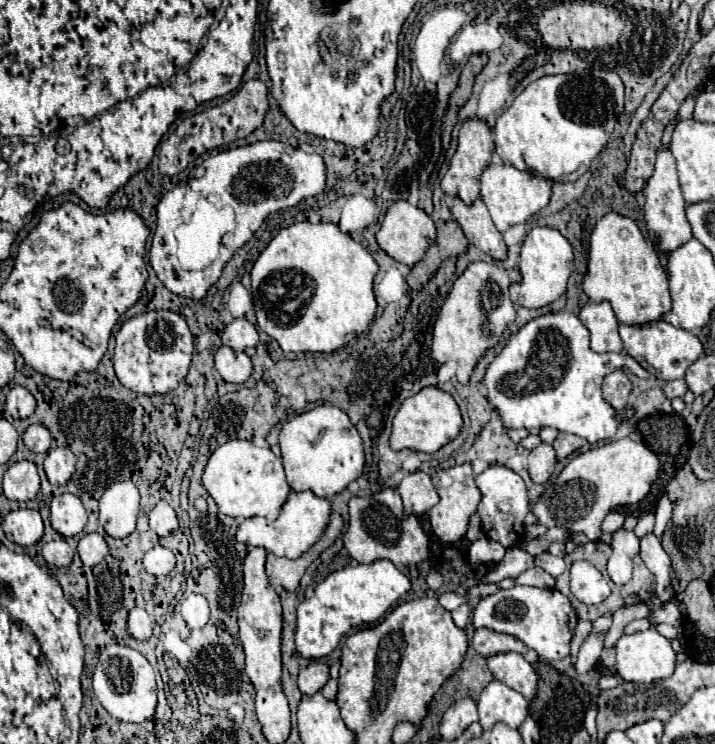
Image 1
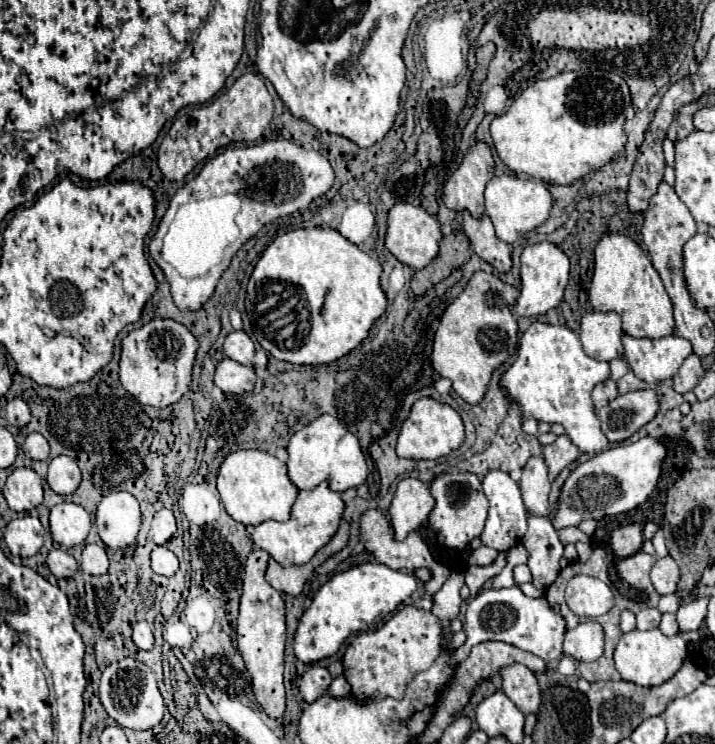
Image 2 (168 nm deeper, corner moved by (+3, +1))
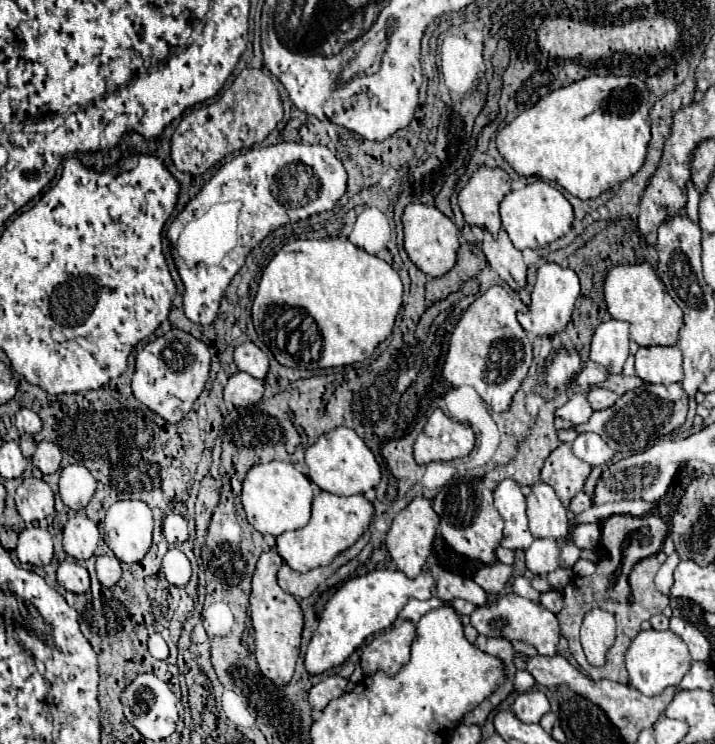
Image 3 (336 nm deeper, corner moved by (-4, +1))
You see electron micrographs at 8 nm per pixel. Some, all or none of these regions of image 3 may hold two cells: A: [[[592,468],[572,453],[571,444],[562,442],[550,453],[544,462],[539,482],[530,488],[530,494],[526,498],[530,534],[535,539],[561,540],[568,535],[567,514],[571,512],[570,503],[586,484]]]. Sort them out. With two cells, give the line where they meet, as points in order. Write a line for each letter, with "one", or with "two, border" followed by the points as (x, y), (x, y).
A: two, border (539, 482), (545, 482), (554, 491), (568, 512)

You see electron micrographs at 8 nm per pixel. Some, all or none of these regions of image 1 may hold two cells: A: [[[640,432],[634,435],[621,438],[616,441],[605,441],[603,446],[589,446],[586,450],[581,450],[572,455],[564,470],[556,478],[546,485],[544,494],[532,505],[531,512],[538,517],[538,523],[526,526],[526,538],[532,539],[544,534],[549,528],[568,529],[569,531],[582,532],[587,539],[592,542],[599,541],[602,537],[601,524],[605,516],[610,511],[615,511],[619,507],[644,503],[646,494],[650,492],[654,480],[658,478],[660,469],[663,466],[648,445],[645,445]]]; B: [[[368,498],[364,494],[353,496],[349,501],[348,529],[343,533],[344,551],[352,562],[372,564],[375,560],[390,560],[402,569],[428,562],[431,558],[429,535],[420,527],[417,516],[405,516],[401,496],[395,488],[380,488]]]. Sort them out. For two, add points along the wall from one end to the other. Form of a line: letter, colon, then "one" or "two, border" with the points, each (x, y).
A: one
B: one

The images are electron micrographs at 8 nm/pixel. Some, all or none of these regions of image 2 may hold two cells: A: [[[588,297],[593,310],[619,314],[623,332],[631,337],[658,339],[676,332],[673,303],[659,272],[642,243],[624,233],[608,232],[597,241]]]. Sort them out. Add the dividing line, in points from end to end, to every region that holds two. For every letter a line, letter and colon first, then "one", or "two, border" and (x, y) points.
A: one

